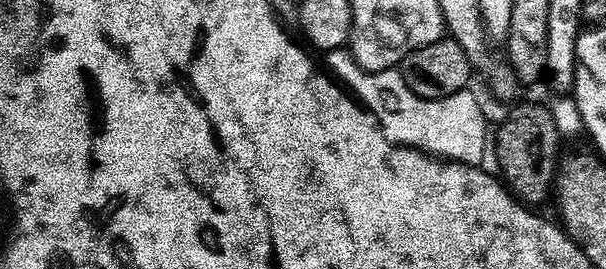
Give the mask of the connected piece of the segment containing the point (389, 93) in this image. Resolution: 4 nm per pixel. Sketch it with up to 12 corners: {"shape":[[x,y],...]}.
{"shape":[[348,49],[332,77],[397,146],[480,167],[491,146],[472,89],[415,96],[396,69],[371,74]]}

